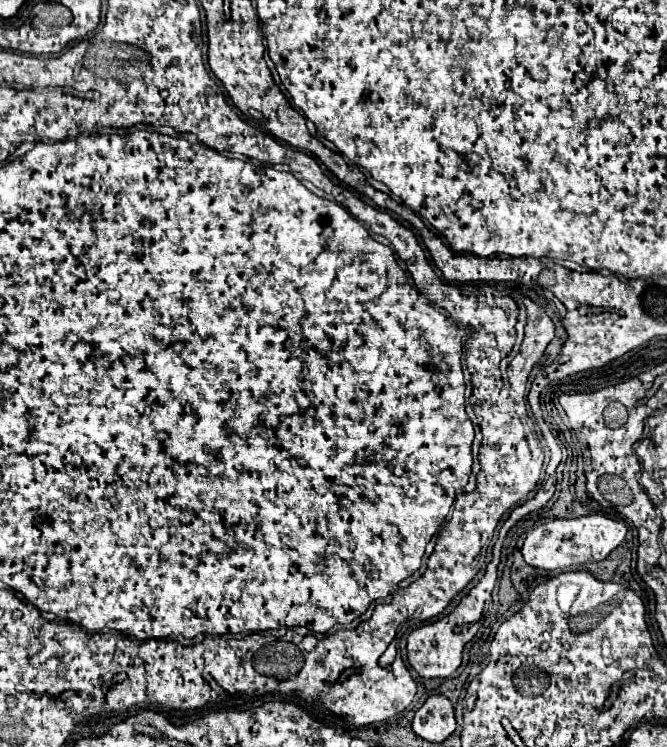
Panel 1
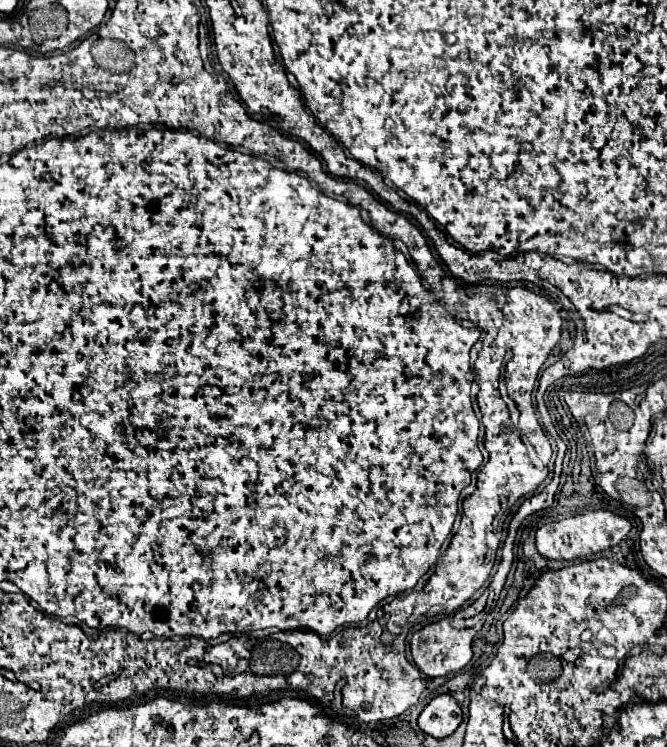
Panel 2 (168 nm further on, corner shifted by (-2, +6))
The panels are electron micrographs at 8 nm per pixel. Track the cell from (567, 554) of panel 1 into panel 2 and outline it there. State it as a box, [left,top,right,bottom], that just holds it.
[535,509,631,561]

